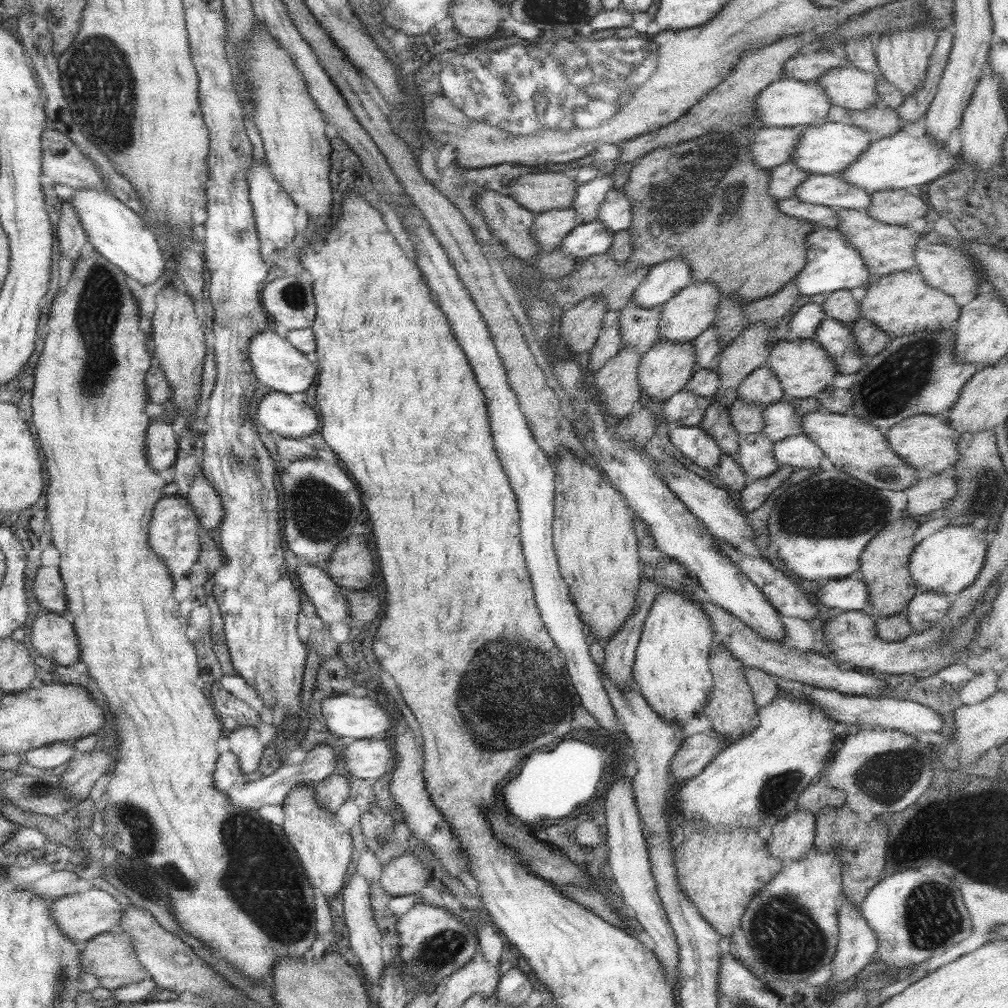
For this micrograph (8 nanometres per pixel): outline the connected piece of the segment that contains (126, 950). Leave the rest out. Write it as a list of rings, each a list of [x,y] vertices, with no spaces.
[[[113,926],[107,932],[93,936],[91,940],[80,944],[79,963],[81,963],[82,972],[93,974],[94,977],[97,977],[99,987],[108,991],[149,978],[133,953],[131,937],[123,932],[119,926]]]

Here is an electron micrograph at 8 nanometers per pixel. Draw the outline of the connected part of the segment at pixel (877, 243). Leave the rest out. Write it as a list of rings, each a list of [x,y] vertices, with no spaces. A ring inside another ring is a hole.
[[[839,209],[837,217],[839,217],[839,224],[836,228],[851,243],[851,247],[859,251],[859,255],[865,261],[867,273],[870,274],[871,280],[895,272],[916,269],[915,261],[913,261],[913,250],[918,242],[926,240],[923,234],[917,234],[907,229],[905,225],[879,223],[879,221],[871,219],[865,209]]]

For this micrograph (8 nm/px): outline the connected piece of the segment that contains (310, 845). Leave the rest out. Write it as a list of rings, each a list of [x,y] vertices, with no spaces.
[[[299,784],[286,793],[282,802],[283,823],[280,826],[285,838],[293,847],[297,860],[303,870],[309,885],[319,888],[326,901],[331,896],[337,896],[343,888],[343,876],[347,864],[351,862],[351,837],[345,828],[336,820],[334,814],[323,809],[314,798],[314,787]]]

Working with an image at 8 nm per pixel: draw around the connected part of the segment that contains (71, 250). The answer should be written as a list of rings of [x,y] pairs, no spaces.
[[[69,198],[61,201],[55,233],[60,258],[68,258],[72,266],[75,265],[77,259],[81,259],[81,248],[87,244],[87,235],[75,216]]]

